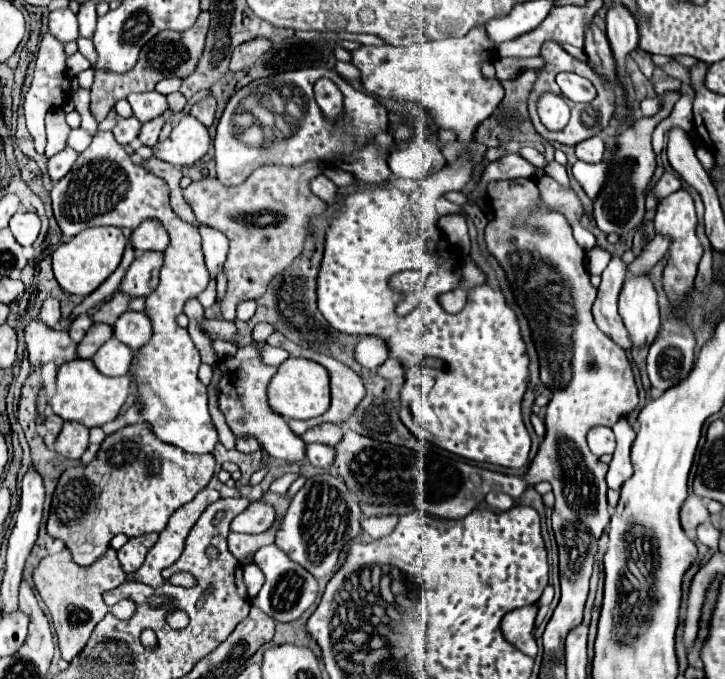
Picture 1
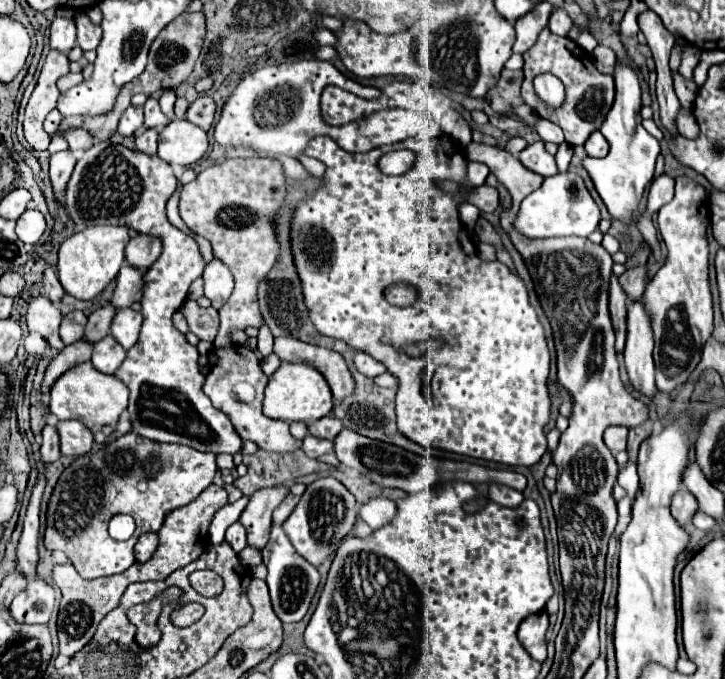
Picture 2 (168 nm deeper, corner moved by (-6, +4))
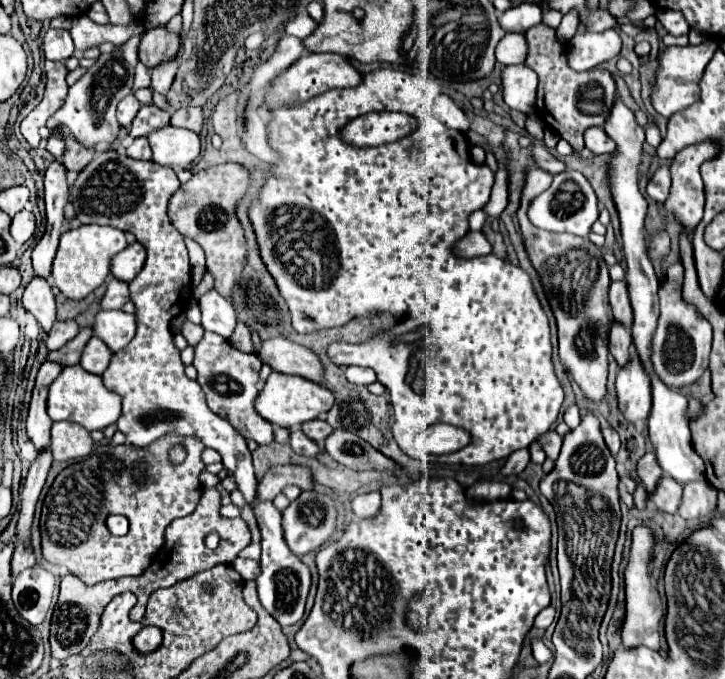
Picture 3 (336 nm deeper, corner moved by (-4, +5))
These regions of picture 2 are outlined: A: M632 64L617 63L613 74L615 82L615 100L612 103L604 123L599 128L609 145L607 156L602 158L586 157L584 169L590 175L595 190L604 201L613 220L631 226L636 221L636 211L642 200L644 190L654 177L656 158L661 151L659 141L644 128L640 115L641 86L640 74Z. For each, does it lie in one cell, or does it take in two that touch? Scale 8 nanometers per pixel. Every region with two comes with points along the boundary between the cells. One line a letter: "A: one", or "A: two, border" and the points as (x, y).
A: one

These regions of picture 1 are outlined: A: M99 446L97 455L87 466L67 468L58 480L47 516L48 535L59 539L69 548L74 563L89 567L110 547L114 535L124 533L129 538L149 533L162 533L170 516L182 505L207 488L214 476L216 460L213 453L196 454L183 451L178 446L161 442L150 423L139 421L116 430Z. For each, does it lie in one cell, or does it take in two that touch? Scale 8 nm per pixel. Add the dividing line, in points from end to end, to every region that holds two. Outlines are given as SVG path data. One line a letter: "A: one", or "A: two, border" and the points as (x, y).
A: one

